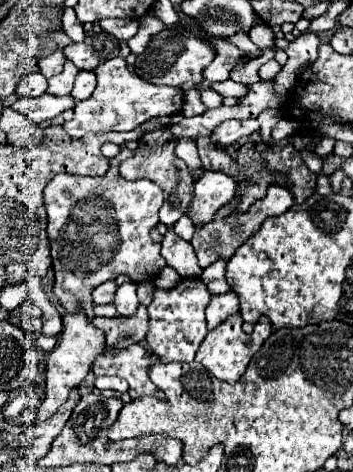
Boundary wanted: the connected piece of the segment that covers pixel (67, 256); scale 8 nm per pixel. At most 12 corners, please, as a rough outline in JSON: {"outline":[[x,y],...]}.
{"outline":[[58,174],[44,188],[54,294],[166,266],[150,180]]}

